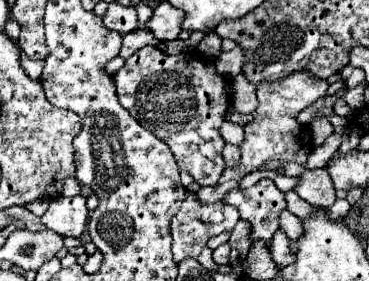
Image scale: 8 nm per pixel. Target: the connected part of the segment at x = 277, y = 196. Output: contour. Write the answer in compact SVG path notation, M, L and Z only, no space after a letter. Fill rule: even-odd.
M270 178L260 180L256 186L248 188L248 190L232 190L232 192L228 192L224 196L224 202L236 206L238 212L240 212L240 218L244 218L244 220L248 220L252 224L252 236L250 236L252 240L266 240L266 242L270 242L272 234L278 230L278 216L286 208L284 194L276 188L276 184Z

